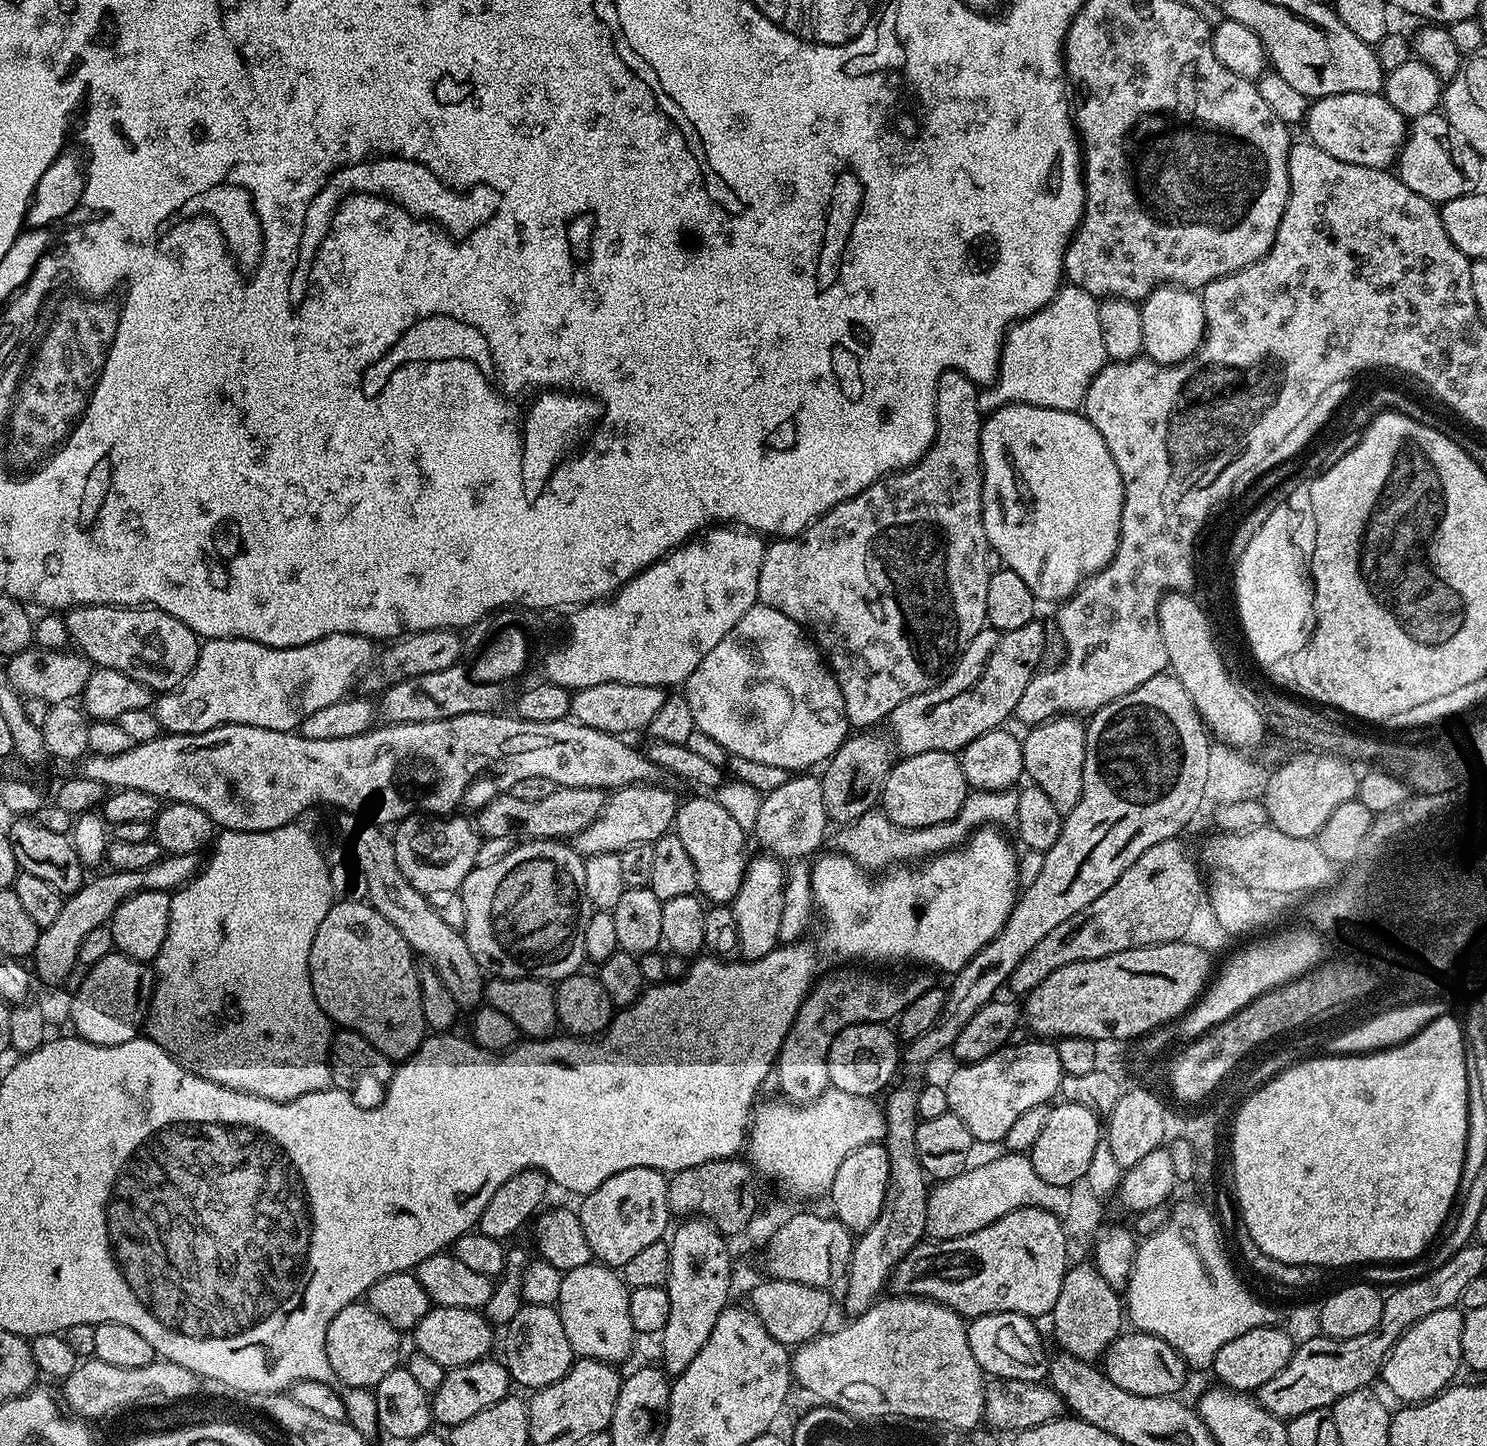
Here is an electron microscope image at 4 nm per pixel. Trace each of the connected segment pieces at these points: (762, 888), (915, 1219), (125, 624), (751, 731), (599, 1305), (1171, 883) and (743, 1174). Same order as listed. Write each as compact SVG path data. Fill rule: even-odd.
M771 854L753 855L744 871L744 881L730 907L738 922L738 952L745 960L757 960L770 954L781 943L782 902L786 868Z
M900 1084L896 1089L894 1088L887 1093L887 1095L889 1094L888 1101L882 1104L884 1111L882 1143L890 1158L890 1178L886 1182L886 1198L882 1198L882 1214L878 1214L878 1218L874 1218L874 1226L859 1233L858 1239L852 1246L852 1257L848 1259L846 1273L848 1289L844 1292L844 1308L849 1312L847 1315L852 1318L860 1316L868 1307L876 1303L878 1297L883 1293L880 1291L886 1288L886 1285L891 1281L892 1271L898 1266L898 1262L902 1262L902 1258L906 1258L906 1254L916 1248L917 1244L921 1243L926 1236L926 1202L928 1201L930 1184L926 1179L926 1173L920 1164L916 1149L916 1126L918 1123L916 1111L918 1110L920 1088L912 1084Z
M82 604L63 613L71 643L95 667L118 670L134 682L163 694L177 688L196 669L201 637L160 608L119 608L117 604Z
M759 602L750 610L746 610L746 614L742 614L742 618L738 618L738 622L732 627L730 634L726 634L726 638L722 638L722 642L718 642L718 646L714 646L714 650L710 650L710 654L706 654L706 658L702 658L702 662L698 662L694 674L690 674L690 678L684 681L682 694L686 698L686 702L690 702L690 714L694 714L696 731L703 736L714 738L714 742L718 742L718 746L722 746L728 756L741 756L769 766L782 766L789 774L800 774L805 770L815 769L812 768L815 764L823 765L838 751L842 742L847 740L850 735L842 690L838 686L836 675L832 673L831 667L826 663L819 647L809 639L805 629L801 628L799 624L795 624L790 618L786 618L786 614Z
M599 1262L564 1273L558 1311L566 1338L570 1338L570 1346L577 1357L616 1366L619 1360L631 1354L634 1333L630 1322L629 1291L619 1271Z
M1173 838L1158 842L1158 846L1150 846L1150 850L1146 850L1146 854L1142 854L1142 858L1134 862L1134 866L1127 868L1122 878L1118 878L1118 882L1114 882L1114 886L1106 890L1106 894L1094 898L1090 906L1078 910L1078 914L1066 918L1066 922L1054 926L1054 930L1050 930L1050 934L1046 934L1046 938L1042 938L1042 942L1038 942L1038 946L1034 946L1034 950L1030 950L1030 954L1026 954L1022 962L1018 962L1018 966L1014 966L1014 974L1010 974L1006 985L1007 991L1020 992L1019 994L1033 992L1042 982L1042 978L1050 978L1054 970L1067 964L1090 962L1131 948L1184 940L1192 928L1192 919L1195 918L1200 904L1202 908L1202 880L1200 884L1200 872L1182 841L1183 839Z
M740 1158L711 1160L671 1173L668 1176L669 1213L673 1217L680 1216L676 1218L708 1220L725 1237L736 1235L758 1211L755 1179L752 1165Z

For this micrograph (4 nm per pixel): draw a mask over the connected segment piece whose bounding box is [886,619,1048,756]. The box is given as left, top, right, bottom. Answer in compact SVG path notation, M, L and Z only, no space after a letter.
M1039 619L1031 620L1026 626L1018 626L1018 630L998 630L991 626L985 626L974 638L974 642L970 642L970 646L966 646L966 650L962 653L959 660L952 665L952 671L944 677L940 683L934 685L930 690L926 690L922 694L918 694L914 698L906 698L906 702L898 702L898 706L894 706L892 713L888 715L886 721L887 727L892 727L890 731L891 739L894 741L897 749L901 748L904 756L913 756L914 754L926 754L927 752L955 752L959 753L970 742L974 742L974 738L982 738L982 734L986 734L990 730L1001 727L1005 723L1007 716L1011 717L1015 713L1018 706L1018 698L1022 698L1022 690L1026 690L1026 686L1030 682L1030 678L1041 667L1040 659L1044 656L1044 647L1048 644L1048 632L1040 625Z

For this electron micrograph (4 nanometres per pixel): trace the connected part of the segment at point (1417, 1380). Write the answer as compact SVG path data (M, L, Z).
M1459 1307L1426 1314L1414 1326L1407 1328L1398 1338L1390 1354L1384 1359L1379 1379L1400 1399L1400 1402L1423 1402L1440 1395L1457 1379L1456 1371L1462 1368L1460 1339L1464 1312Z

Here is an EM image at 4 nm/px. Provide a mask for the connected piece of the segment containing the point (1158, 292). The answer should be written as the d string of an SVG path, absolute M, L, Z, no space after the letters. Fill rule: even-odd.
M1161 284L1140 304L1142 352L1159 364L1177 364L1192 356L1204 341L1204 302L1193 289Z

